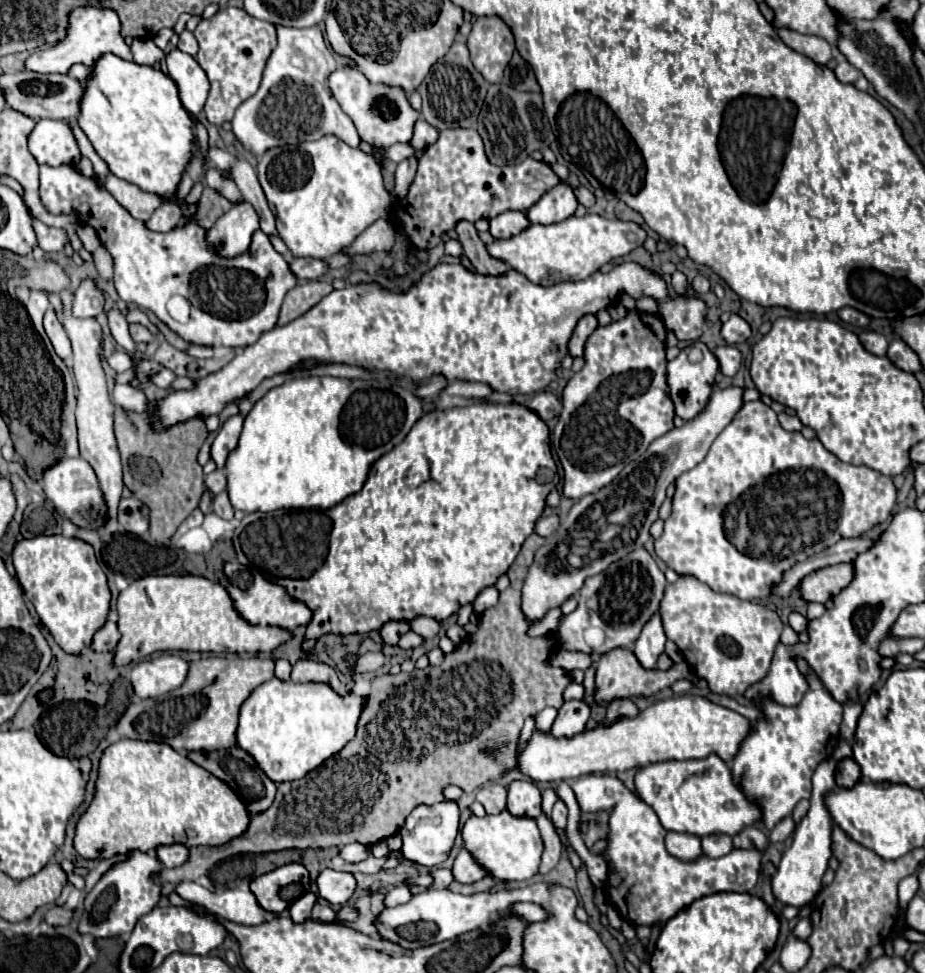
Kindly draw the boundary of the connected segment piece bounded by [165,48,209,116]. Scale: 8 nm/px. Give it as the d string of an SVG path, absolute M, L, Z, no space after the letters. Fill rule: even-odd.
M177 48L167 54L165 62L167 62L169 78L177 84L181 104L185 106L185 110L199 116L209 94L209 82L203 68L195 62L193 56Z

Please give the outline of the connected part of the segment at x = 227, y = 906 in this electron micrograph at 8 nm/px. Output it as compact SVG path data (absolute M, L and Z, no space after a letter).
M181 882L177 884L177 894L189 902L195 902L199 906L205 906L211 914L217 914L225 920L255 926L265 922L263 908L259 906L255 894L247 888L237 887L235 890L223 890L223 892L209 892L207 888L195 884L195 882Z

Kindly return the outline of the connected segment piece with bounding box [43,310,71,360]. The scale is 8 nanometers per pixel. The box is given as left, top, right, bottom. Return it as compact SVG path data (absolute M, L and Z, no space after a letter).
M47 310L45 312L45 318L43 318L43 326L45 326L45 332L55 348L55 352L65 360L71 356L71 342L67 338L67 332L63 328L63 324L59 322L55 310Z

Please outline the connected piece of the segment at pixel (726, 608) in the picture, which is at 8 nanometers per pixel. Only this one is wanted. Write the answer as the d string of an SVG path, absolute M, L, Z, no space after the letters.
M679 576L677 582L665 588L659 612L667 638L679 646L695 674L707 680L711 692L731 698L741 696L769 672L783 630L773 610L731 594L713 592L695 576Z

